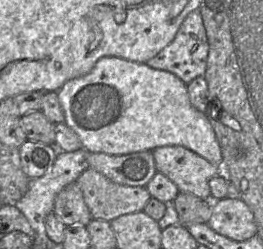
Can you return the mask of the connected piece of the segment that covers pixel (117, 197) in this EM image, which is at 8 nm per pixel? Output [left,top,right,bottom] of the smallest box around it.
[76,167,151,221]

